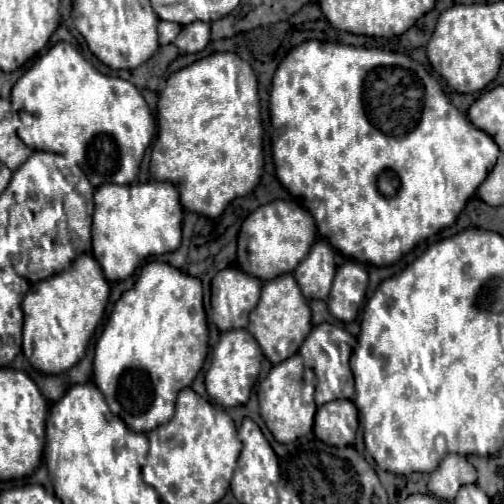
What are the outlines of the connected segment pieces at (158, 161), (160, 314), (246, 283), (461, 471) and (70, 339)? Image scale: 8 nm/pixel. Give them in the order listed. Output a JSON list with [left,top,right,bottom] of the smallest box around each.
[[150,53,262,217],[94,261,208,433],[212,267,262,331],[428,453,478,501],[22,255,110,375]]

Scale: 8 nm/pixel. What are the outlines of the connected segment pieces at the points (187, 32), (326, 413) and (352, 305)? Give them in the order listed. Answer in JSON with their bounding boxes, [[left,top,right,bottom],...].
[[174,21,210,53],[313,399,358,447],[328,261,368,323]]

